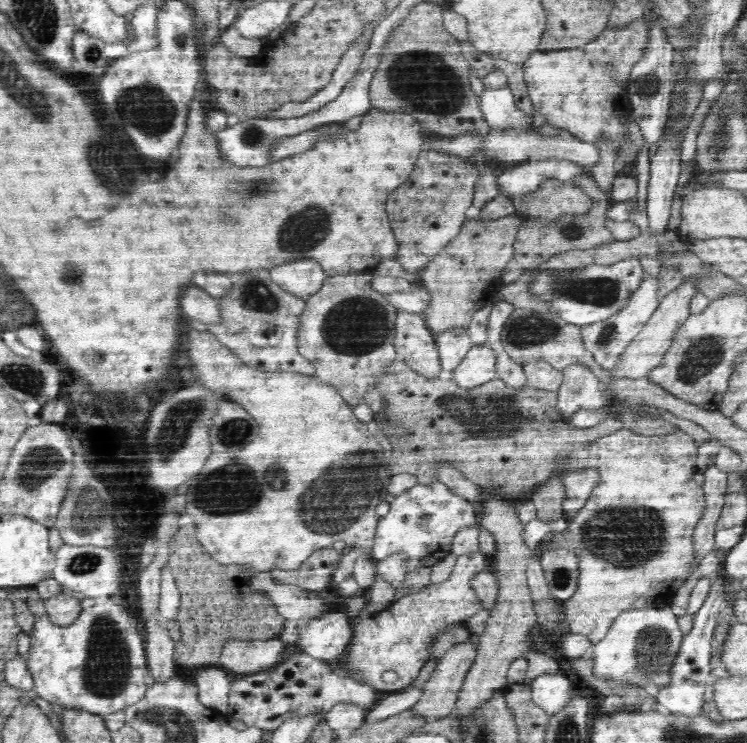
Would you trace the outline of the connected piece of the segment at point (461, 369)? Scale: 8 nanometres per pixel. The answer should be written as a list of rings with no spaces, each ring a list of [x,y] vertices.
[[[488,342],[473,345],[458,368],[452,372],[452,380],[460,388],[474,388],[497,378],[496,355]]]

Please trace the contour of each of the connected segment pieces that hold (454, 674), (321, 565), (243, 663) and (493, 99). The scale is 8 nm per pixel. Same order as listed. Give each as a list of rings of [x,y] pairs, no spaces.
[[[466,638],[466,640],[450,647],[439,658],[439,662],[430,676],[430,680],[427,680],[421,686],[422,696],[412,708],[414,715],[418,713],[418,715],[426,719],[426,722],[430,722],[448,717],[452,714],[466,673],[470,670],[470,666],[474,664],[474,658],[476,658],[476,648],[476,643],[467,641]]]
[[[334,547],[314,551],[296,570],[270,570],[270,575],[280,584],[300,586],[304,590],[320,592],[331,586],[332,575],[336,572],[341,554]]]
[[[279,638],[265,640],[242,640],[230,639],[223,646],[218,664],[234,672],[244,672],[243,675],[250,673],[259,673],[263,670],[268,670],[280,663],[278,657],[284,650],[285,643]]]
[[[510,86],[493,90],[486,88],[479,97],[481,111],[491,129],[530,129],[533,120],[540,115],[532,116],[518,110]]]

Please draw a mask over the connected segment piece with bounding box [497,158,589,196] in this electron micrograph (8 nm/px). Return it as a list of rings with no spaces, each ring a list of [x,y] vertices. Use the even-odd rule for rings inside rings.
[[[565,158],[548,160],[526,160],[497,175],[499,191],[502,195],[520,196],[536,191],[546,179],[568,180],[589,175],[586,168],[572,164]]]

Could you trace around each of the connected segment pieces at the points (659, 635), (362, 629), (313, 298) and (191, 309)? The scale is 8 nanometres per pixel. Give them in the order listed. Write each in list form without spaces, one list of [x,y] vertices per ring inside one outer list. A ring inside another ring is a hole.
[[[670,604],[622,611],[614,619],[606,636],[592,644],[594,676],[647,689],[655,689],[657,685],[666,686],[669,683],[669,671],[683,639],[677,622]]]
[[[480,550],[468,554],[457,556],[457,564],[454,572],[448,580],[440,584],[430,584],[419,592],[410,593],[401,599],[394,601],[387,609],[371,614],[367,619],[358,618],[352,623],[354,636],[352,642],[348,644],[348,650],[342,660],[332,663],[334,670],[346,674],[359,683],[366,684],[374,690],[395,692],[415,684],[414,678],[418,676],[420,668],[424,666],[430,658],[428,656],[428,644],[431,640],[442,631],[449,631],[454,623],[464,623],[473,614],[484,609],[483,604],[476,596],[474,589],[471,587],[470,579],[478,572],[486,571],[489,568],[488,556],[482,554]]]
[[[356,272],[325,277],[322,288],[308,296],[306,309],[300,316],[297,348],[315,369],[315,377],[332,385],[349,405],[356,405],[368,388],[381,383],[385,368],[398,360],[395,350],[397,309],[372,289],[373,272]]]
[[[188,286],[184,290],[184,296],[180,300],[182,304],[182,312],[194,320],[206,322],[206,324],[214,324],[214,322],[222,322],[220,314],[218,314],[218,302],[212,296],[208,296],[206,290],[196,288],[196,286]]]

